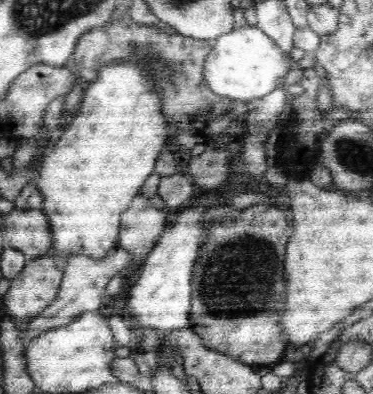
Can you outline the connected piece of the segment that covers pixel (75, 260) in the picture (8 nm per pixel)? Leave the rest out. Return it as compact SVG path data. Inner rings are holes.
M121 247L111 250L111 252L101 260L91 259L91 257L81 254L69 255L62 267L64 277L62 278L62 283L60 284L55 301L51 302L51 305L47 306L46 310L43 310L35 320L29 322L26 331L21 332L23 340L25 340L26 343L31 342L47 330L65 326L73 322L73 320L78 318L81 314L97 310L101 306L105 296L105 287L109 280L111 280L115 274L119 274L119 272L121 274L129 265L132 265L132 256Z

